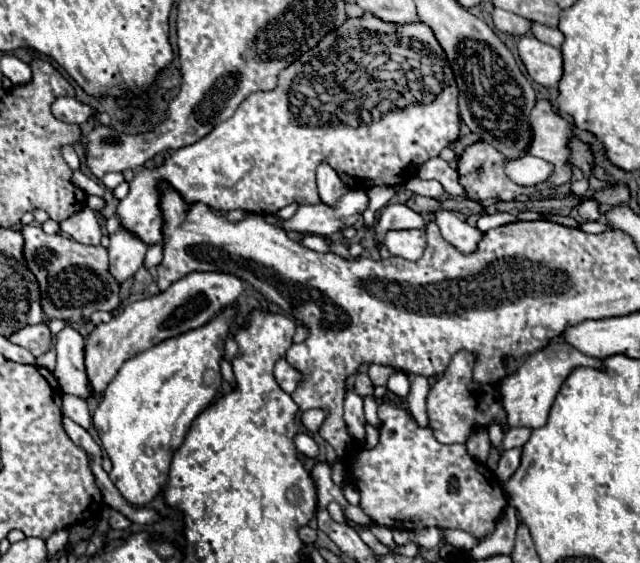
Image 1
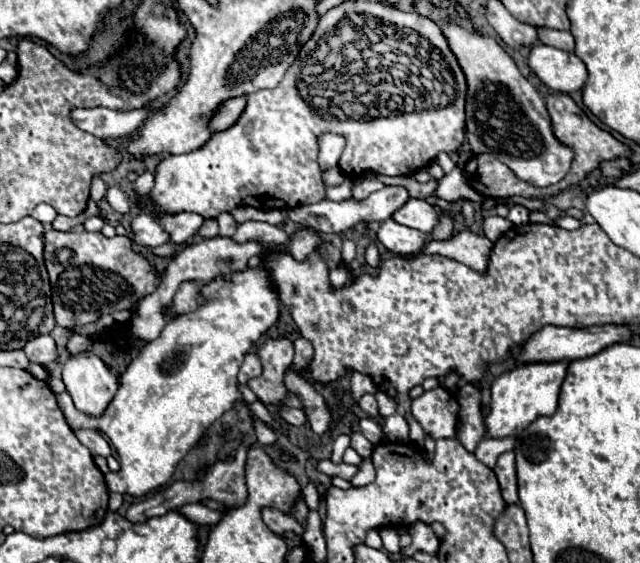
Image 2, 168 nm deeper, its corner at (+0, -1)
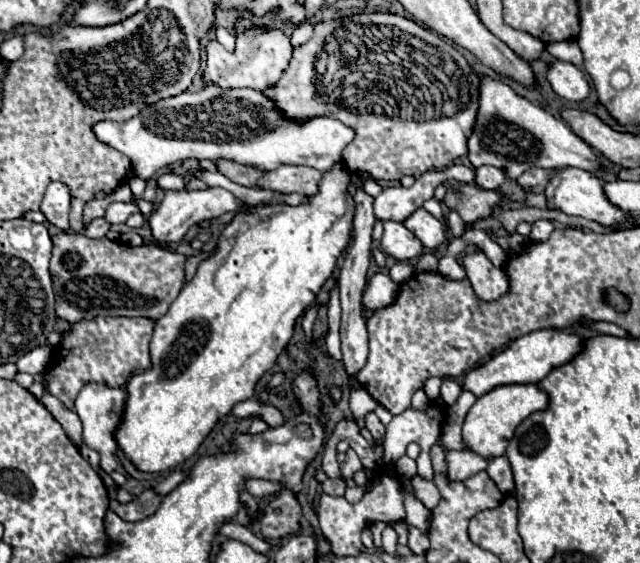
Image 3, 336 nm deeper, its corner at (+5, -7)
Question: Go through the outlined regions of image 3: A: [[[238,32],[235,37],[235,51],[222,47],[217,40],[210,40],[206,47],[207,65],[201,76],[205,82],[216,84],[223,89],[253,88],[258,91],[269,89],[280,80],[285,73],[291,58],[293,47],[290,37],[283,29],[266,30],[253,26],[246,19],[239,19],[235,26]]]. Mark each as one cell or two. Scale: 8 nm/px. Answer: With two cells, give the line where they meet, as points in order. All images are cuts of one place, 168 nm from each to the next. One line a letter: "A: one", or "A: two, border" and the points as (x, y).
A: one

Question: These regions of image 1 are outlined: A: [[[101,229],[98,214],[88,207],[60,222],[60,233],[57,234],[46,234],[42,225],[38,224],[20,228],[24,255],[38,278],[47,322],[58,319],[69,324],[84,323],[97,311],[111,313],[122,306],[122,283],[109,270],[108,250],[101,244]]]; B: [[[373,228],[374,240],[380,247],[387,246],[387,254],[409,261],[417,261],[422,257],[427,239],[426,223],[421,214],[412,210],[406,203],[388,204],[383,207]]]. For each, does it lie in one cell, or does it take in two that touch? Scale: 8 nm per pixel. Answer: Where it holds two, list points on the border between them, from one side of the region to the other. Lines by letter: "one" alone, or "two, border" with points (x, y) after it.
A: two, border (60, 233), (67, 234), (83, 243), (100, 243)
B: two, border (426, 229), (390, 229), (383, 236), (382, 245)

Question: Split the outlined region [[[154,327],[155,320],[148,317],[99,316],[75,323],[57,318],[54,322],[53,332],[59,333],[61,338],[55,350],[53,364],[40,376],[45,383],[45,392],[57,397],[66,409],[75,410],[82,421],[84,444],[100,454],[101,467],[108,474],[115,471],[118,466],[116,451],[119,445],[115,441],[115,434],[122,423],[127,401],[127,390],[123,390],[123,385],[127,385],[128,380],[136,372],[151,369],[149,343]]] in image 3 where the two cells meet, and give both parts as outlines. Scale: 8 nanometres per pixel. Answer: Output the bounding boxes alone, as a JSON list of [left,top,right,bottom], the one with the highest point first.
[[40,316,155,410],[75,383,127,474]]

